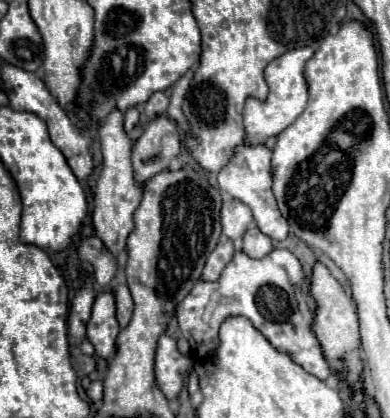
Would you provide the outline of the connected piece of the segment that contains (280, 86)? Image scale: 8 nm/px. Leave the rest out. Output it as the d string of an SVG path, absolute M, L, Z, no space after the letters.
M298 47L270 61L264 69L268 83L268 97L264 101L250 99L244 103L244 145L258 145L268 137L278 135L304 111L308 99L308 83L304 79L304 65L314 55L312 47Z

